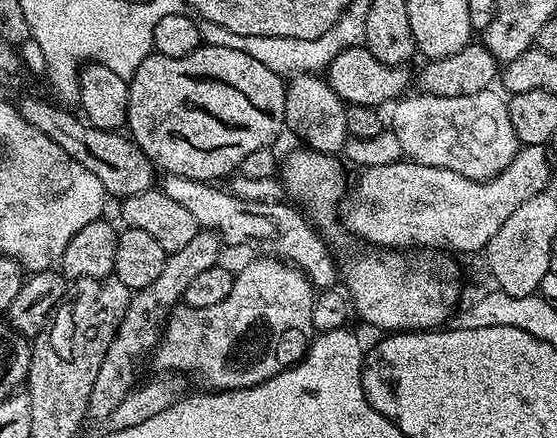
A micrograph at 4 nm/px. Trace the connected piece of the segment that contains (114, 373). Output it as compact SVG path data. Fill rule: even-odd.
M200 228L190 243L184 244L184 248L167 255L162 272L154 282L131 295L127 312L109 344L92 388L87 409L87 415L91 419L106 419L131 393L134 383L131 382L130 368L134 360L149 351L151 353L157 347L168 313L181 301L184 290L193 277L219 263L220 248L222 241L218 234L213 229Z

